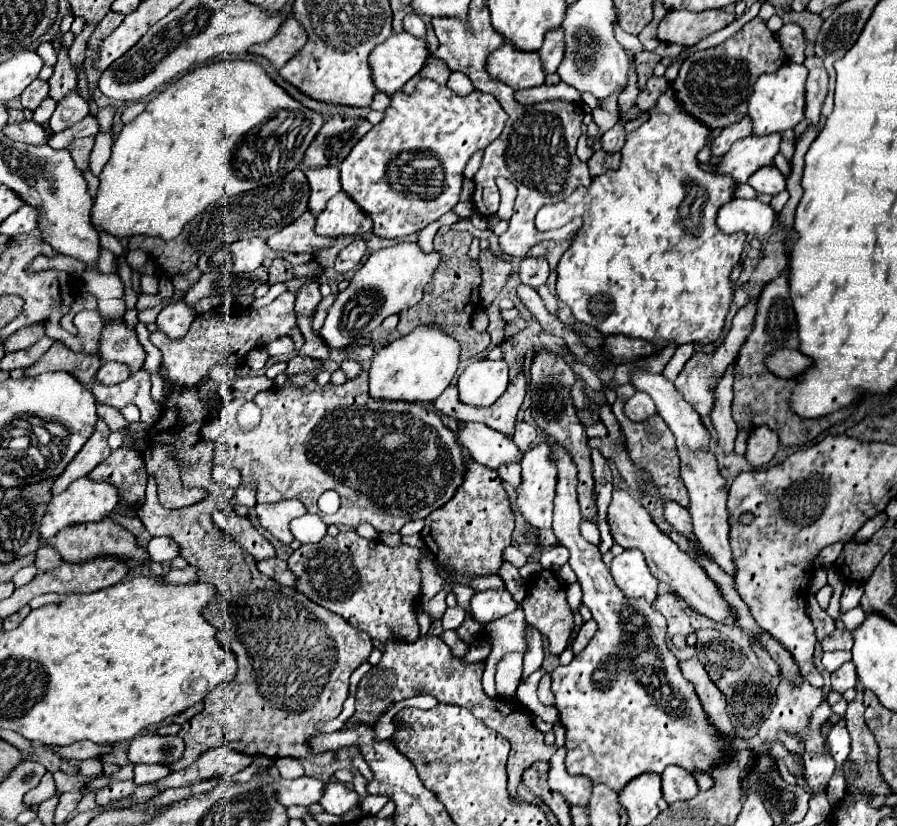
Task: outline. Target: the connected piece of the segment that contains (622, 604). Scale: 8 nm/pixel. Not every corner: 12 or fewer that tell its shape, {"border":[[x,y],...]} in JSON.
{"border":[[576,467],[554,535],[598,623],[552,671],[566,769],[614,791],[708,771],[720,735],[666,645],[582,539]]}

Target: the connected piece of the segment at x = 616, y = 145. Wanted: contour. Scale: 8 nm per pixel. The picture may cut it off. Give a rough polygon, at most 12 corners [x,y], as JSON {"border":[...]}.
{"border":[[620,119],[602,135],[604,151],[620,151],[626,141]]}

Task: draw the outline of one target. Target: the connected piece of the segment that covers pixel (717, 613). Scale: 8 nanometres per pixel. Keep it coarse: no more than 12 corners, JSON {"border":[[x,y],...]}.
{"border":[[614,491],[612,537],[692,609],[732,611],[704,569],[662,533],[630,491]]}

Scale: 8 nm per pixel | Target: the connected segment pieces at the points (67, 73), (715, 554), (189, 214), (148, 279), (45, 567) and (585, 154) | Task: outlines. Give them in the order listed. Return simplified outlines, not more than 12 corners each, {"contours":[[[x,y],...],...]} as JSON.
{"contours":[[[68,47],[58,49],[58,63],[50,77],[50,97],[60,101],[76,89]],[[636,371],[676,437],[694,533],[734,577],[728,491],[710,431],[662,375]],[[256,61],[170,83],[120,131],[92,223],[172,239],[252,189],[232,149],[280,109]],[[143,275],[140,279],[143,293],[158,293],[158,278]],[[42,545],[36,551],[34,567],[50,571],[62,563],[60,555]],[[582,135],[577,143],[576,155],[587,162],[593,155],[587,137]]]}

